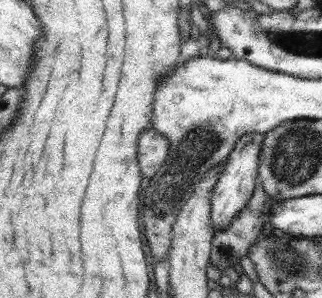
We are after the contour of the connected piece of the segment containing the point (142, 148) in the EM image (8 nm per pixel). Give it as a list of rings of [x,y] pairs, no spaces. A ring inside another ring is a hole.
[[[147,127],[145,131],[137,135],[137,160],[140,162],[140,171],[148,178],[153,177],[157,173],[157,169],[163,165],[169,152],[169,140],[161,133],[153,130],[152,127]]]

